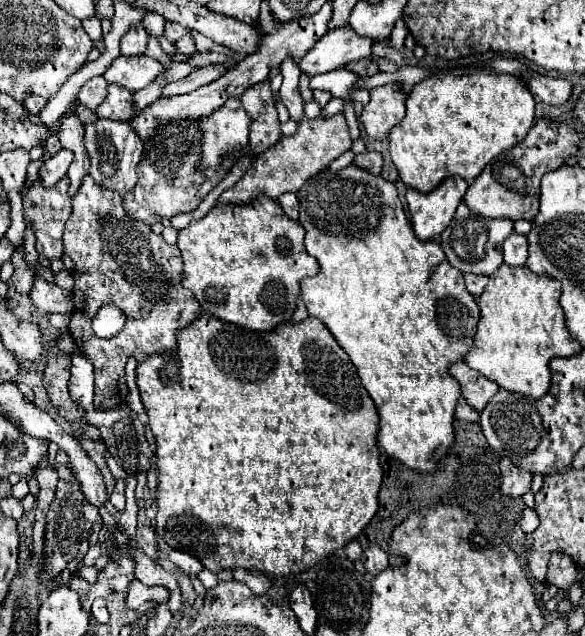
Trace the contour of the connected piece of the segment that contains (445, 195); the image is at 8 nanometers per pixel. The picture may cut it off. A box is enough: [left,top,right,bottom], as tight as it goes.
[407,177,469,241]

